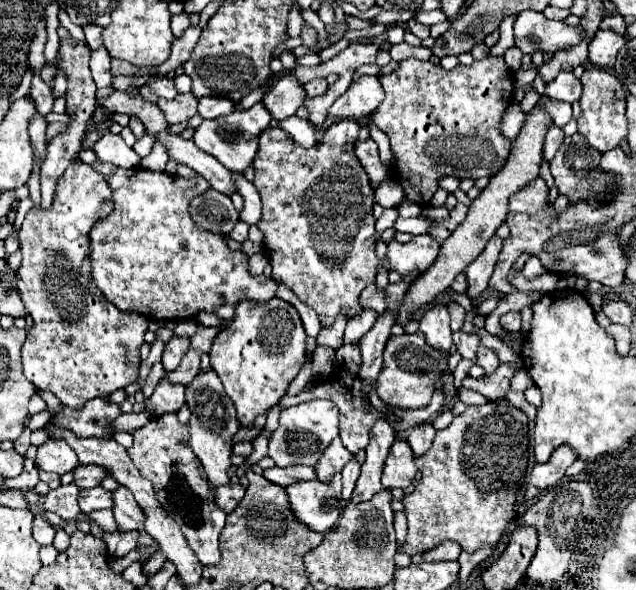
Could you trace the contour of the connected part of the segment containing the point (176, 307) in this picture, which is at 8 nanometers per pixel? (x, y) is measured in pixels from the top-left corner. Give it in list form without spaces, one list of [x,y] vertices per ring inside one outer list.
[[[96,161],[92,167],[108,181],[114,197],[114,211],[94,225],[94,235],[90,235],[92,245],[92,277],[102,289],[104,297],[114,303],[124,313],[140,313],[146,319],[156,321],[186,321],[200,311],[214,313],[220,305],[234,305],[242,299],[265,302],[276,297],[278,285],[264,275],[252,277],[248,273],[248,257],[242,251],[232,251],[224,235],[202,229],[190,219],[188,207],[192,197],[202,195],[210,189],[210,183],[196,175],[194,179],[172,177],[164,171],[148,171],[144,167],[134,167],[132,171],[120,169],[112,163]]]

